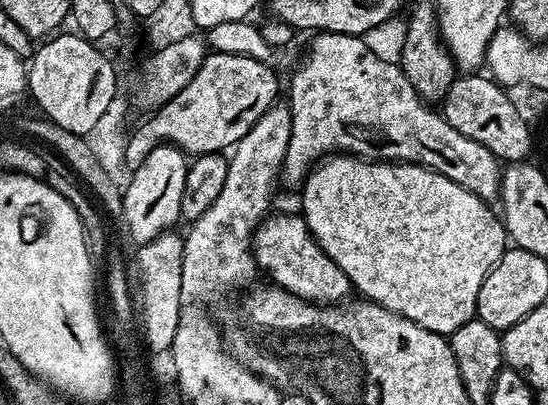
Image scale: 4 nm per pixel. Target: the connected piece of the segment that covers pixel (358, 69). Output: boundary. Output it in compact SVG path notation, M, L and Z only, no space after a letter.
M320 32L313 38L315 40L302 60L302 69L290 80L290 137L282 163L280 180L283 185L286 183L288 187L297 189L323 158L331 154L349 154L375 162L419 164L421 168L430 168L464 186L464 190L482 200L494 202L499 199L504 168L498 157L492 154L492 150L480 146L480 142L460 134L441 111L420 99L397 63L389 64L384 57L377 56L361 36Z

